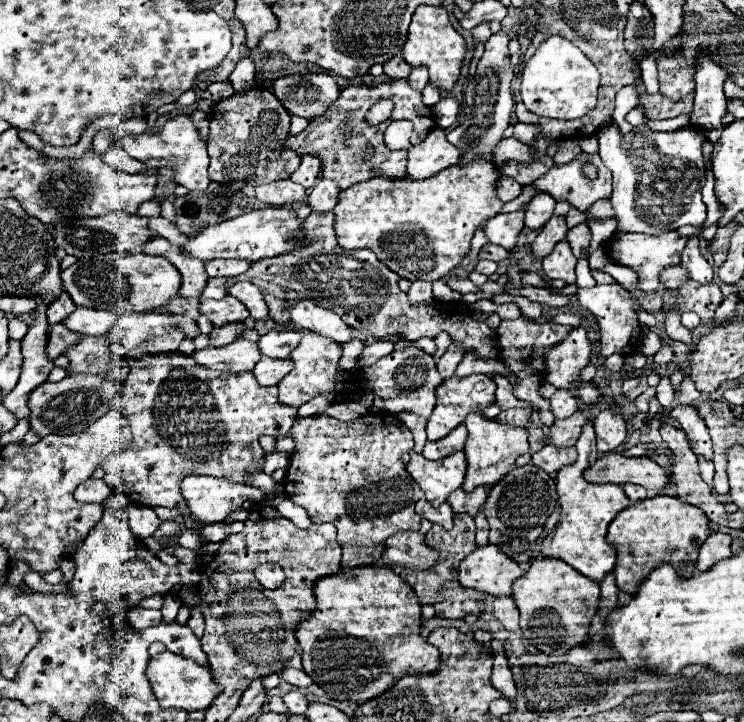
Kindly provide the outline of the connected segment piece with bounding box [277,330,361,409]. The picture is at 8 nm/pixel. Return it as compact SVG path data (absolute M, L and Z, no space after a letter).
M305 330L301 336L301 342L297 348L291 350L289 360L293 362L293 370L277 382L279 402L299 409L303 404L315 398L323 396L329 400L335 400L339 396L353 396L359 388L359 376L361 370L355 372L343 372L339 368L341 360L341 344L335 340L329 340L327 336L315 334Z

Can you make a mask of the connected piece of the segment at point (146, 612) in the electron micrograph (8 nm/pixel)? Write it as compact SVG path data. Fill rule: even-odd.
M149 608L129 610L129 624L133 628L149 628L149 626L157 626L159 622L161 622L161 610L149 610Z

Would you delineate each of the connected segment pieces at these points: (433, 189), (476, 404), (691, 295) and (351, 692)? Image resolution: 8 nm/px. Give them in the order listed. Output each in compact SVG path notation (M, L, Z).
M473 160L465 166L449 166L425 180L411 178L387 178L373 176L369 182L359 182L341 190L339 202L333 208L335 212L335 234L339 246L343 248L369 248L377 254L377 258L401 278L411 282L415 280L439 280L449 274L469 252L471 238L475 230L491 216L499 214L503 202L495 196L495 186L499 180L499 172L495 172L493 164L485 160Z
M471 374L467 378L455 378L453 376L453 378L443 380L435 390L435 396L437 396L435 410L427 420L427 436L429 436L429 440L439 440L439 438L447 436L457 424L463 422L463 416L467 416L469 410L493 404L495 402L495 388L497 386L495 386L493 378L487 376L487 374Z
M685 280L677 290L665 290L663 292L663 312L677 310L683 312L695 312L701 316L703 322L707 322L707 316L713 316L717 306L723 302L721 288L715 282L699 284L695 280Z
M369 564L339 570L337 574L319 578L313 584L313 592L317 608L299 622L295 636L301 648L303 670L327 692L329 698L361 704L371 696L379 696L383 688L389 688L393 680L399 680L403 674L439 670L439 650L427 644L421 636L421 606L417 602L417 594L391 566Z

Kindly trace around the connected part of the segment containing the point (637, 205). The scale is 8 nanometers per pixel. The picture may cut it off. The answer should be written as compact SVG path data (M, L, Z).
M609 122L597 132L599 138L599 156L603 164L613 174L613 194L611 194L611 206L617 220L617 234L627 232L647 232L647 234L663 234L669 230L677 230L679 226L691 224L701 226L705 222L705 204L701 200L701 188L705 184L705 166L703 166L703 154L701 144L705 140L705 132L691 126L675 132L651 132L647 124L633 128L631 134L621 136L615 122Z

